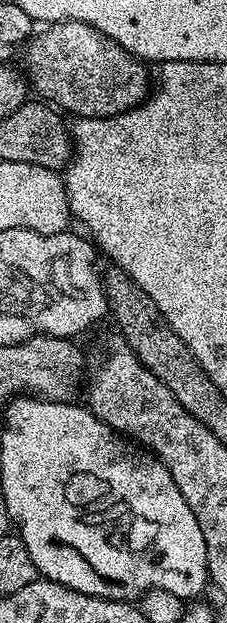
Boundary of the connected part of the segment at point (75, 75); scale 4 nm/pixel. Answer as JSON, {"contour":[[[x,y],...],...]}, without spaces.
{"contour":[[[62,20],[60,24],[44,27],[26,45],[26,48],[27,53],[24,54],[23,60],[27,63],[25,76],[29,81],[30,87],[34,91],[36,88],[43,95],[40,97],[44,101],[58,106],[64,113],[72,112],[72,117],[120,115],[142,104],[149,95],[149,86],[147,88],[148,65],[140,60],[138,55],[127,52],[120,44],[113,42],[108,36],[101,34],[93,26],[89,26],[85,22]]]}

